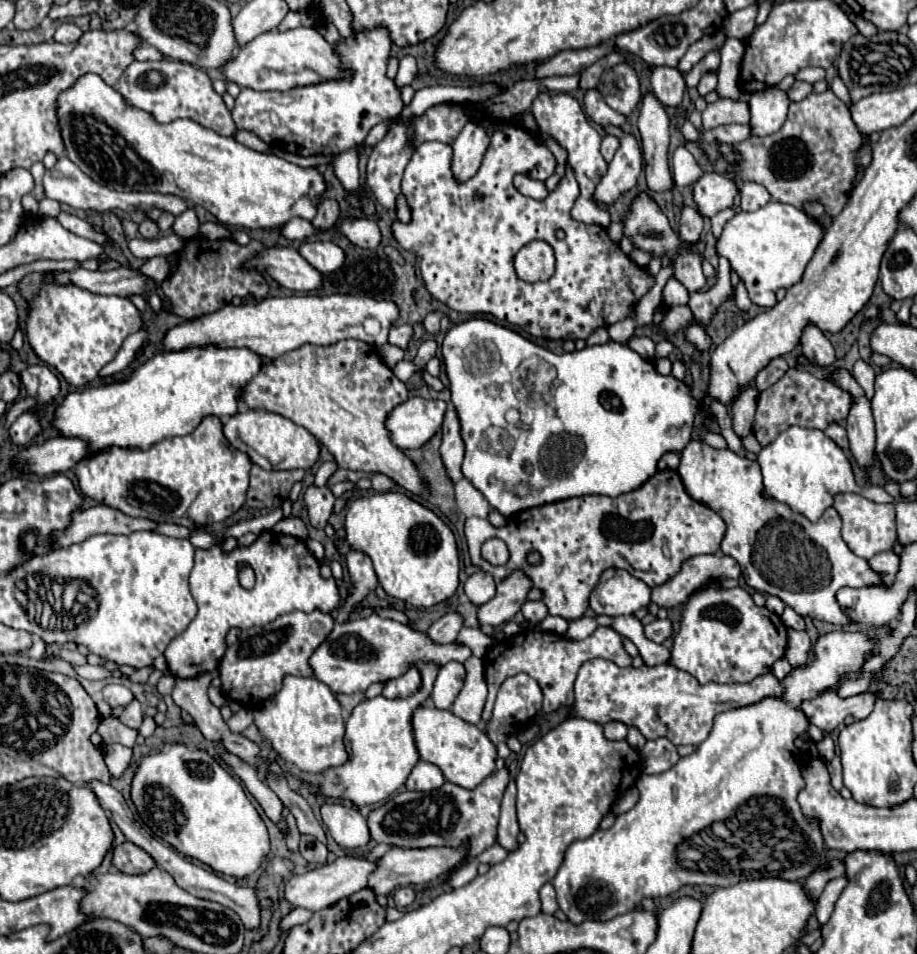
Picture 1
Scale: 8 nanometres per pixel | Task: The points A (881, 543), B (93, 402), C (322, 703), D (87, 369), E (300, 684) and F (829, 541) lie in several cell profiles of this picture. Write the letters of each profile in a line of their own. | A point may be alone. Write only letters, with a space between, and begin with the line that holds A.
A
B
C E
D
F

